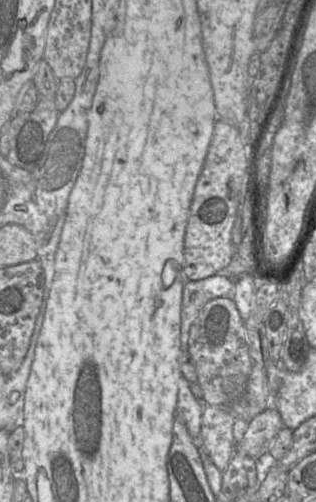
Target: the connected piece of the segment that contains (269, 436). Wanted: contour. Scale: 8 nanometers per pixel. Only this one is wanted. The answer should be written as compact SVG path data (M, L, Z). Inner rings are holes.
M268 407L248 422L248 428L242 440L236 443L236 451L258 459L269 454L269 449L284 427L276 408Z

